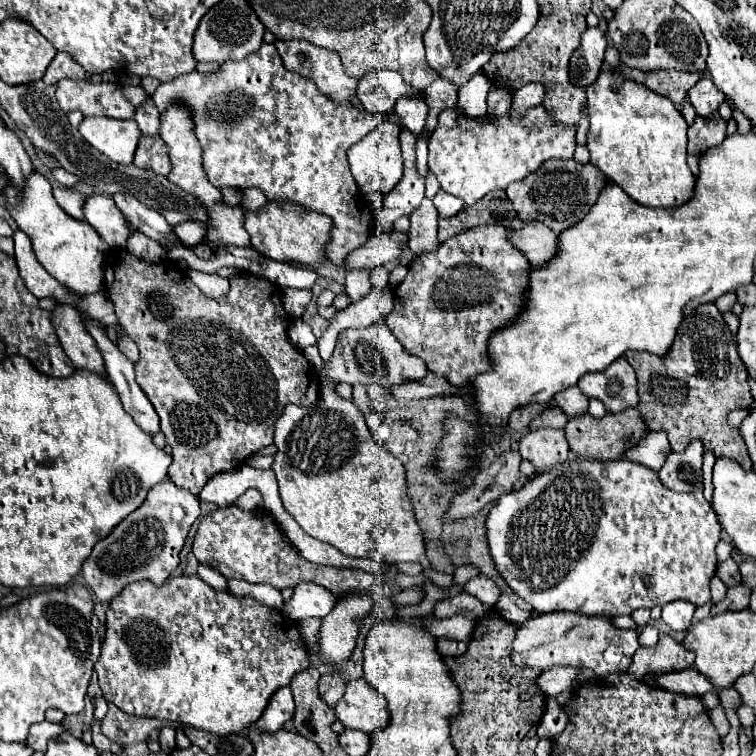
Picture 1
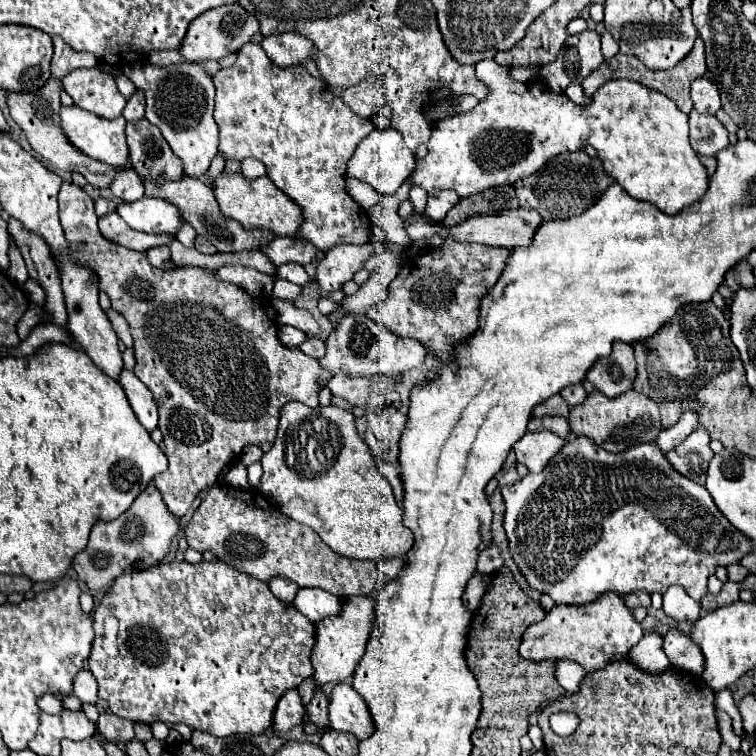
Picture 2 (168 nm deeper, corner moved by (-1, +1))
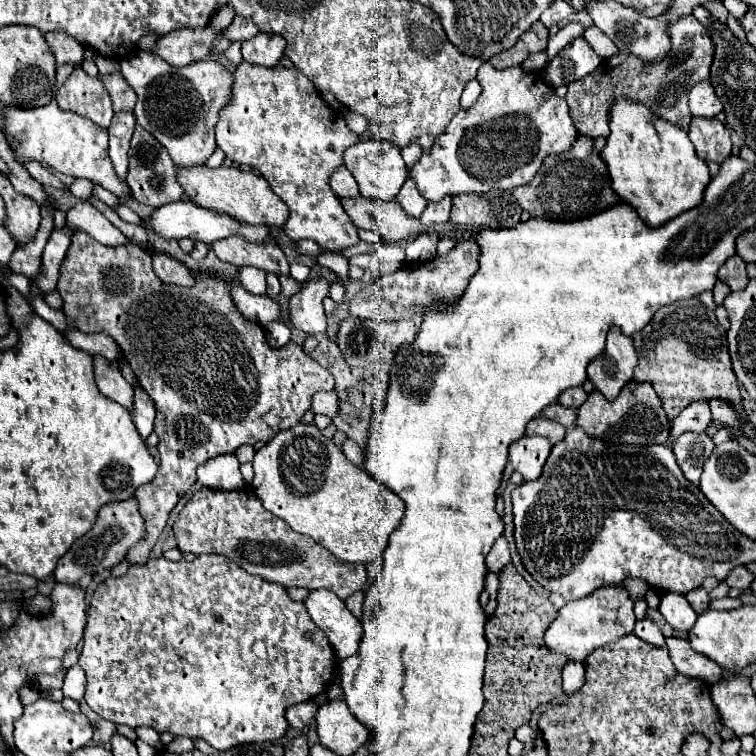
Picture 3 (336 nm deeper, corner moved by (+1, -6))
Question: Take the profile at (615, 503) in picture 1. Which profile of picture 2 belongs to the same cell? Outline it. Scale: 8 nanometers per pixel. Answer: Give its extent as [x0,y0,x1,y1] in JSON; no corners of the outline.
[502,436,752,604]

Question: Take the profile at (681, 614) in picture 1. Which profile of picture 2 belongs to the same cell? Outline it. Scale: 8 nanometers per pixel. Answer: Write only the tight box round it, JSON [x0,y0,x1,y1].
[664,588,700,622]

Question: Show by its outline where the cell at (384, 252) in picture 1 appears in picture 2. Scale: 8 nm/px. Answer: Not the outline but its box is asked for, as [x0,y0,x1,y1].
[316,242,376,296]

